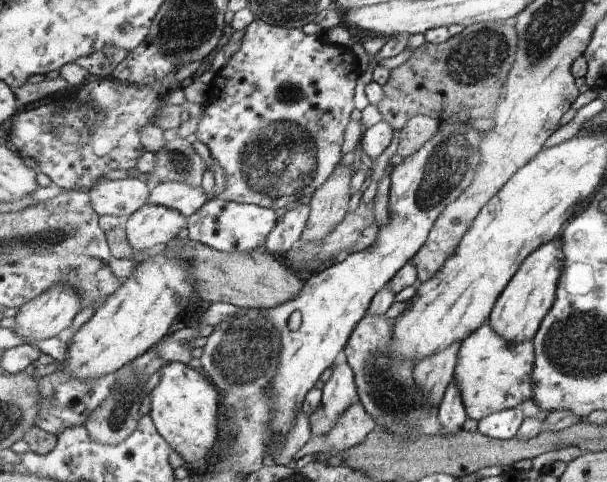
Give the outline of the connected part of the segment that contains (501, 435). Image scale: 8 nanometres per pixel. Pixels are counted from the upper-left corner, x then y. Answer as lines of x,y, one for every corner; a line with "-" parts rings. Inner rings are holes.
517,408
495,412
479,421
478,430
498,440
513,439
525,421
525,413

